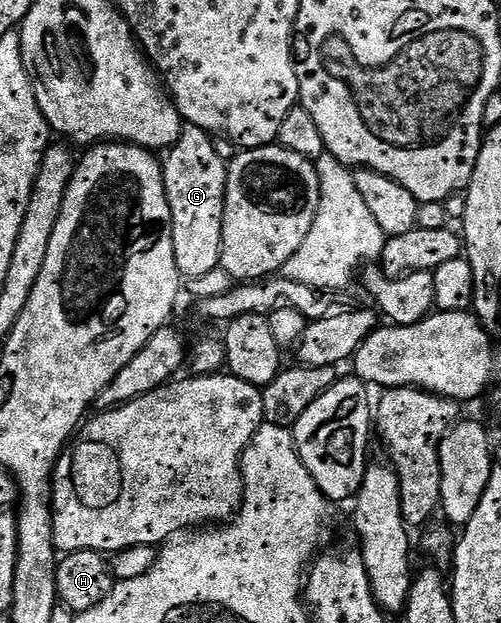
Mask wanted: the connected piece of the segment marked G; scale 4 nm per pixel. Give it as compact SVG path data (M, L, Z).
M186 125L178 142L161 158L164 187L172 207L172 247L176 251L176 267L186 279L207 275L222 263L228 161L218 154L214 144L216 141L211 134L195 125Z

